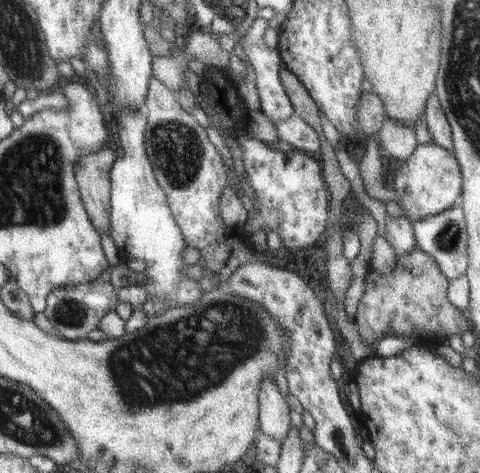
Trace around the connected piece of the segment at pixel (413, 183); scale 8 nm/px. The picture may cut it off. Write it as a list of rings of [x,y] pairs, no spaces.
[[[433,141],[422,144],[402,165],[394,180],[394,190],[400,196],[401,208],[411,221],[424,220],[430,216],[438,216],[454,206],[460,196],[463,176],[460,176],[458,158],[452,152],[442,148]]]

